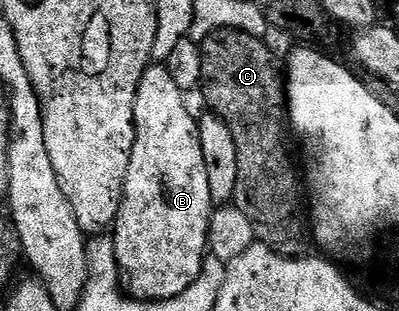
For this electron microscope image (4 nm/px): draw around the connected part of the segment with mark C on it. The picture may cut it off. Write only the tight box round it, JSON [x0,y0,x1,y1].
[199,28,306,258]

